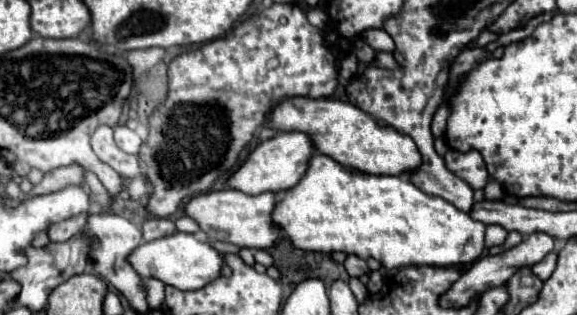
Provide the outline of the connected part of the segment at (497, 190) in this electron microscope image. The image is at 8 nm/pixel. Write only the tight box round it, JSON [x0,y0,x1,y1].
[483,180,505,200]

